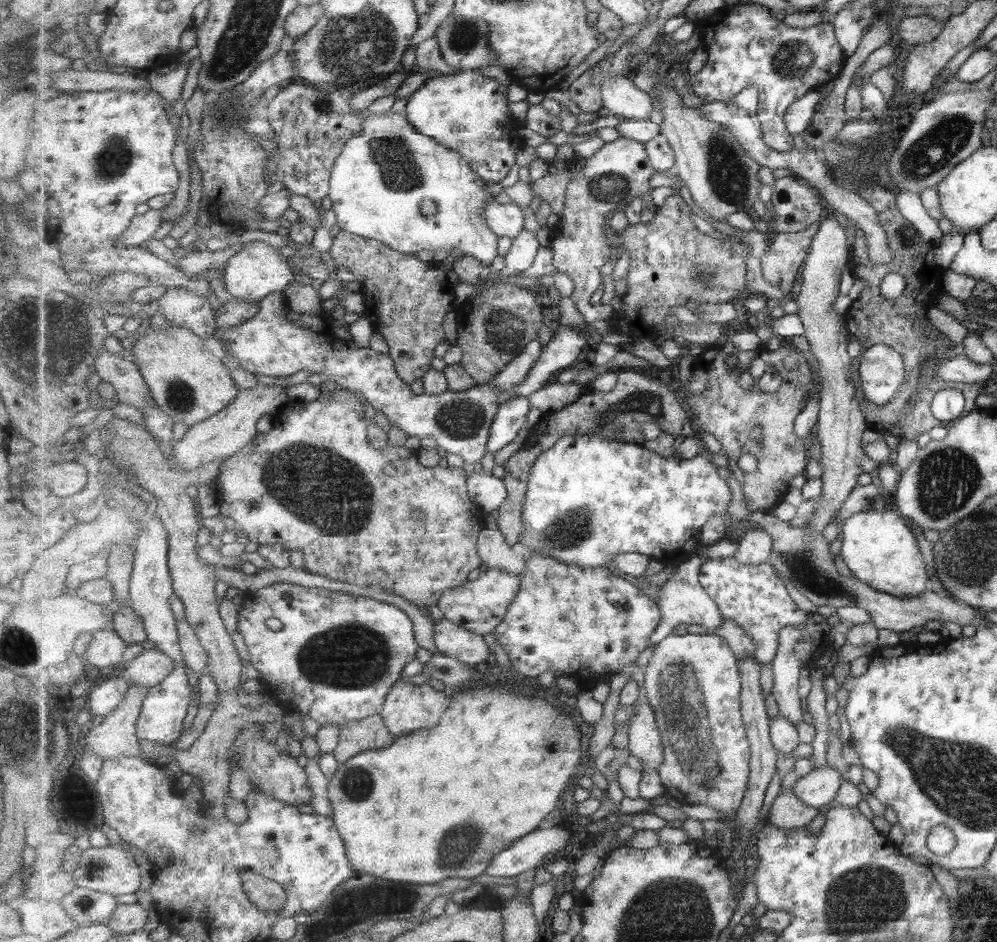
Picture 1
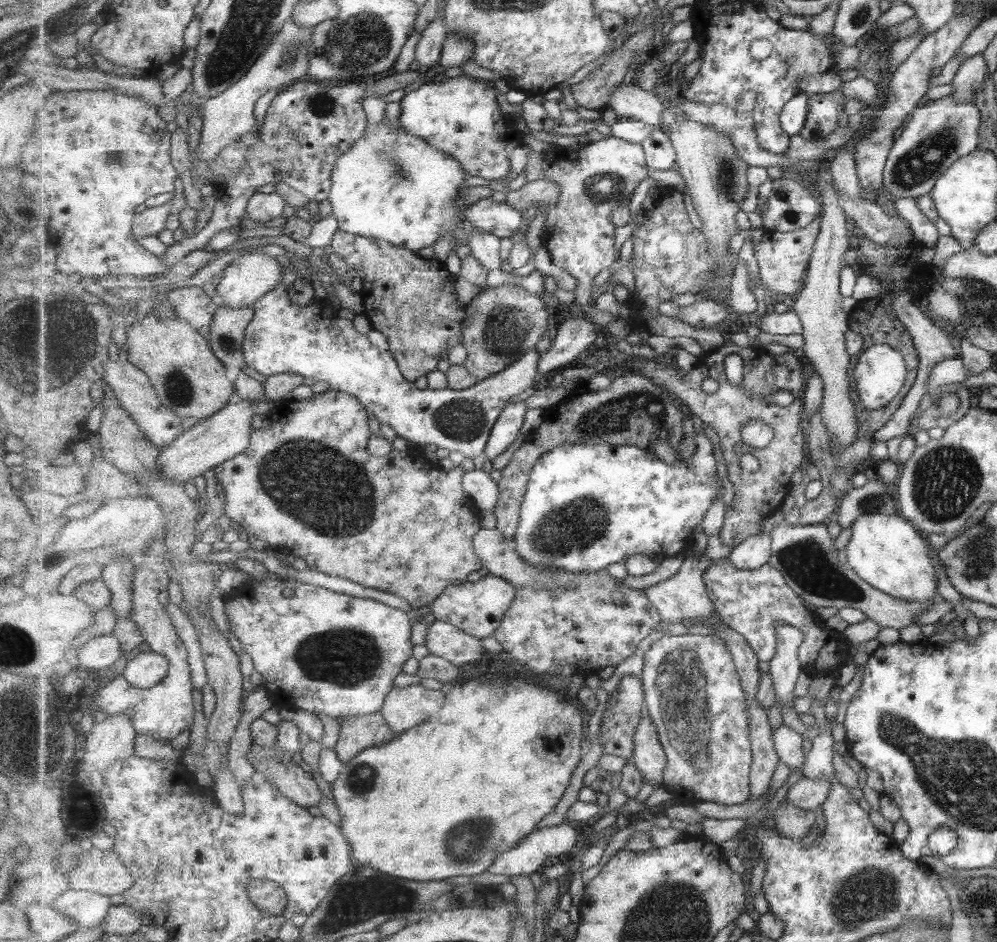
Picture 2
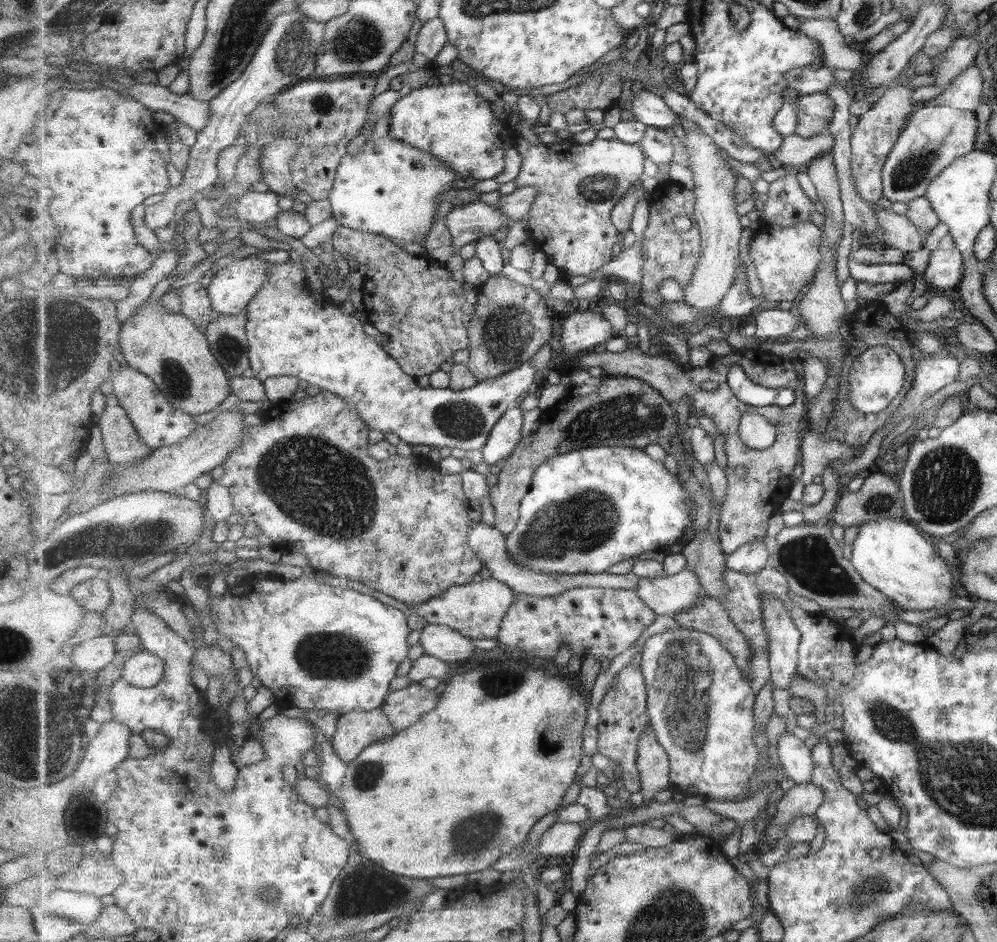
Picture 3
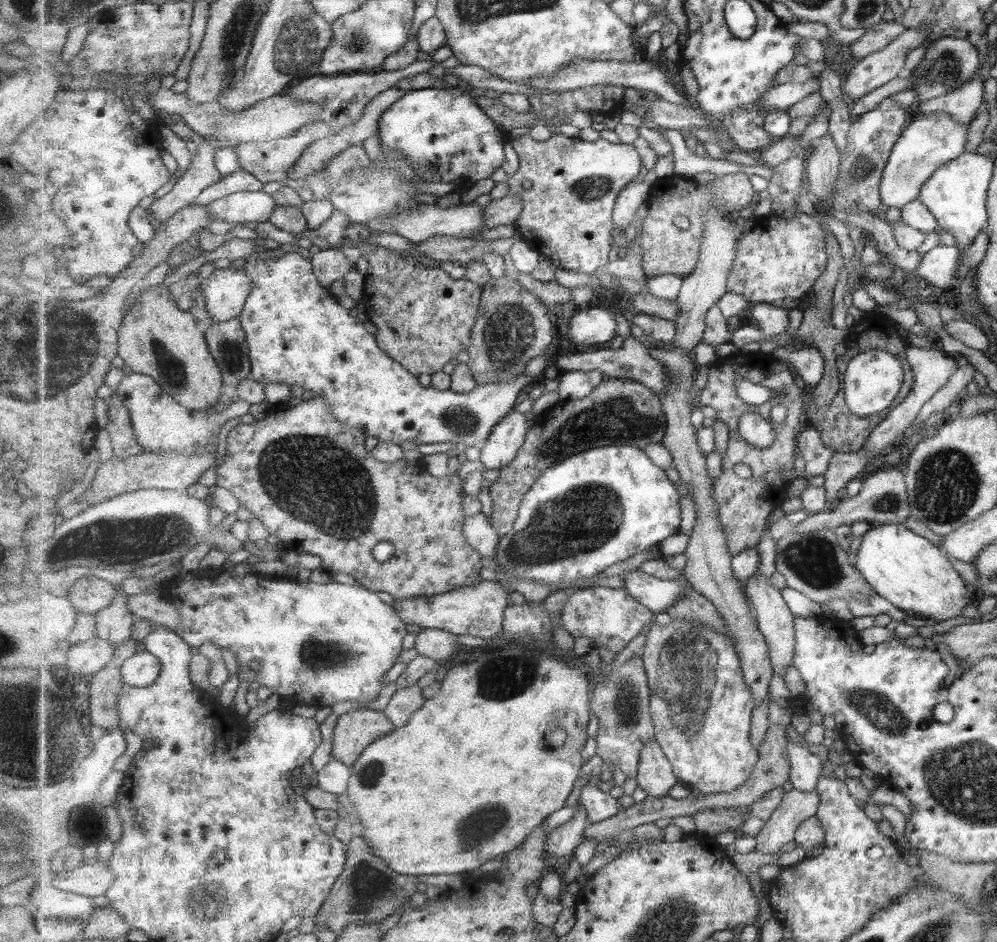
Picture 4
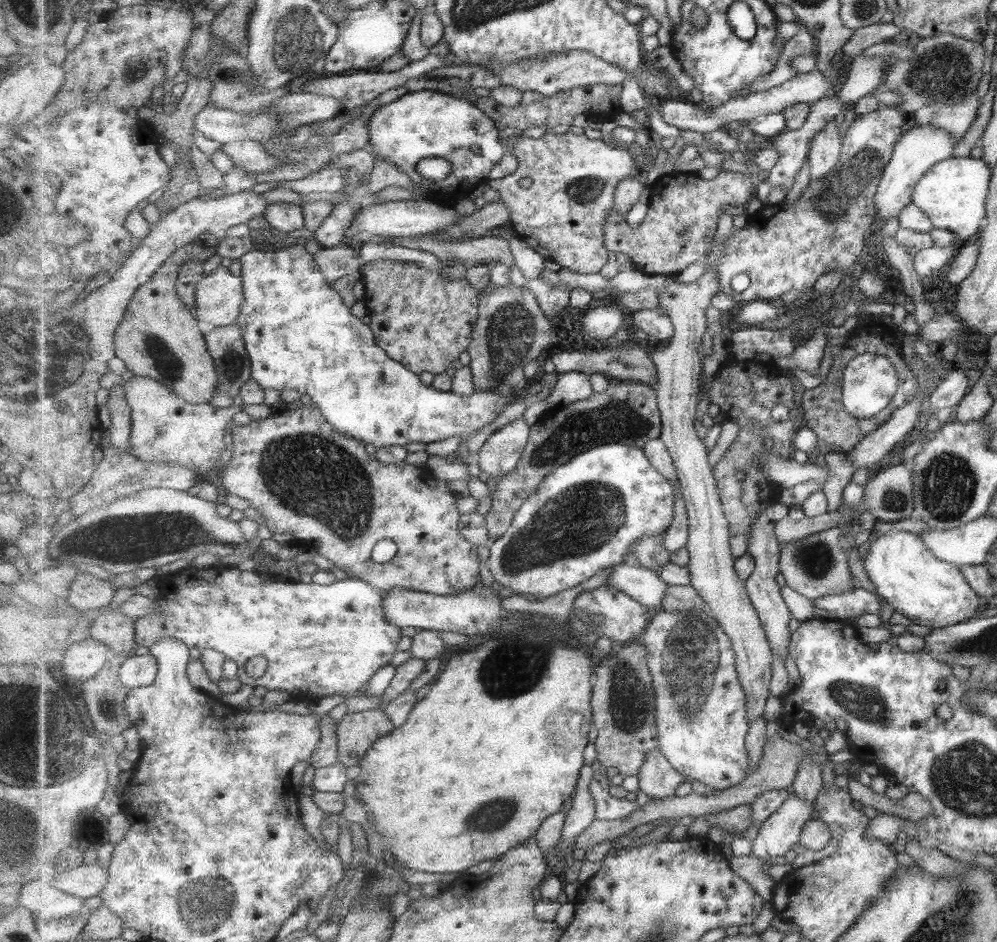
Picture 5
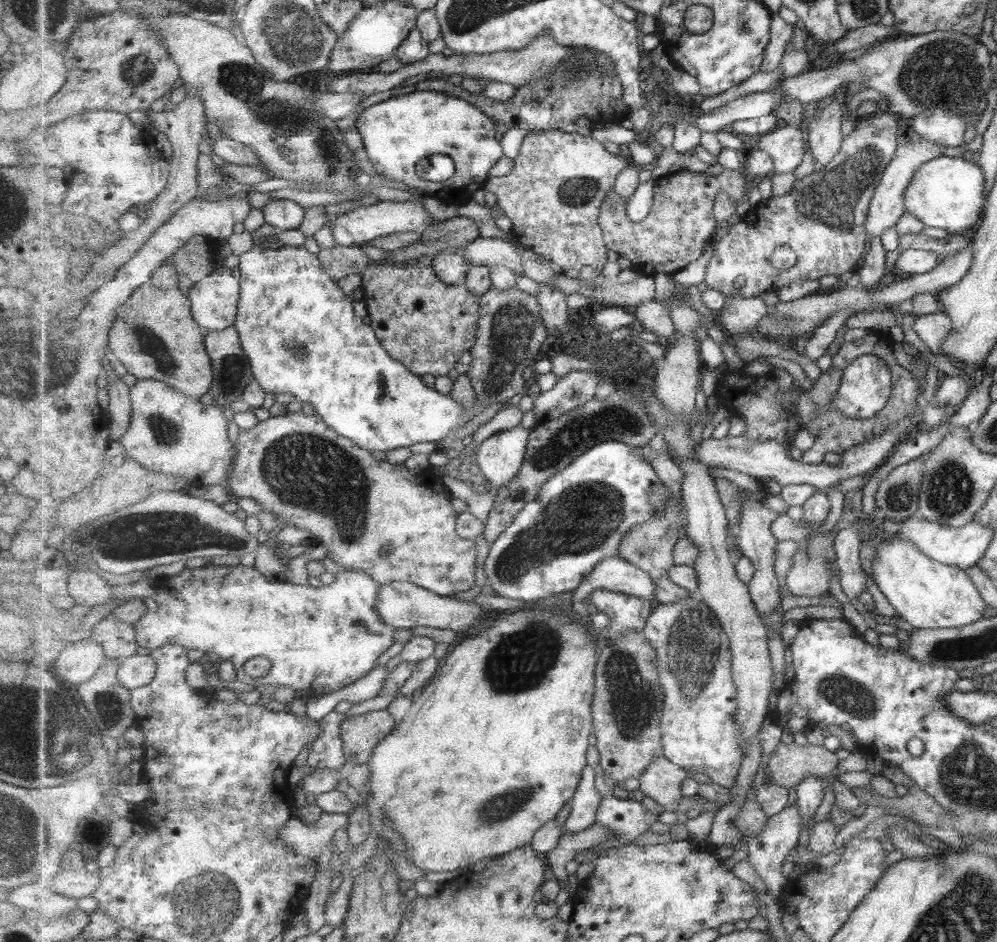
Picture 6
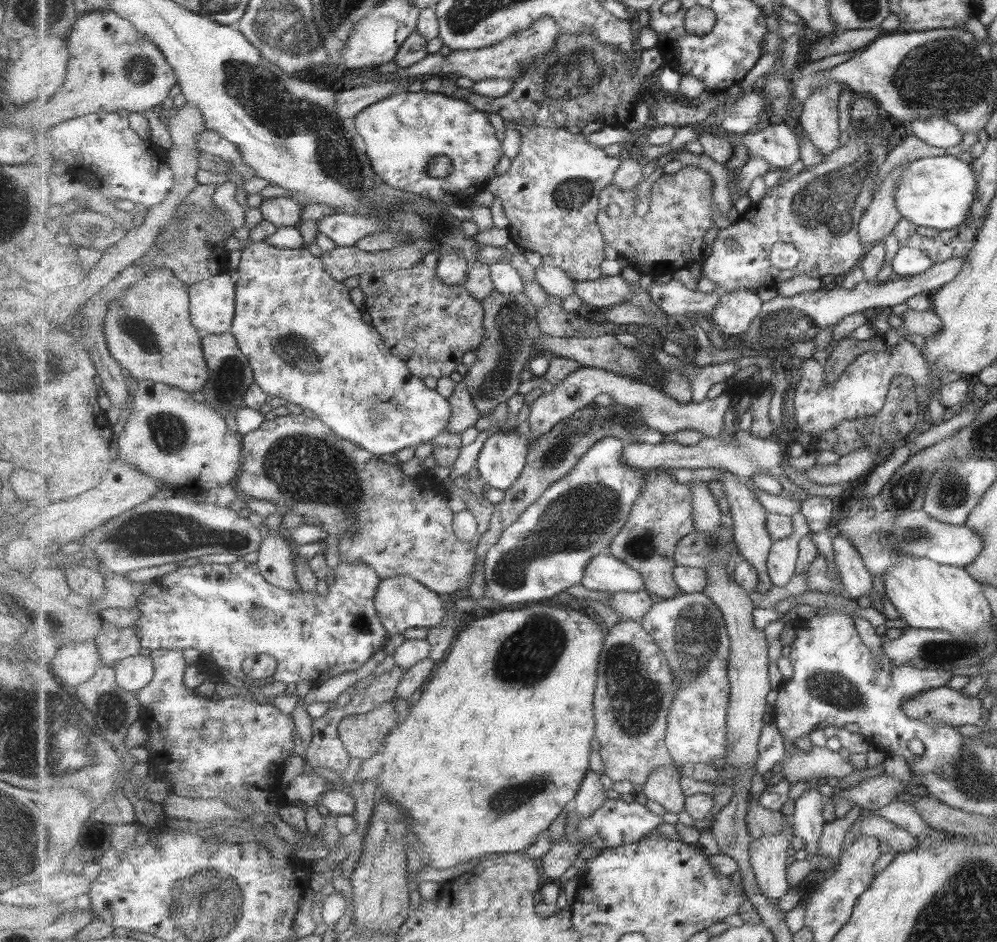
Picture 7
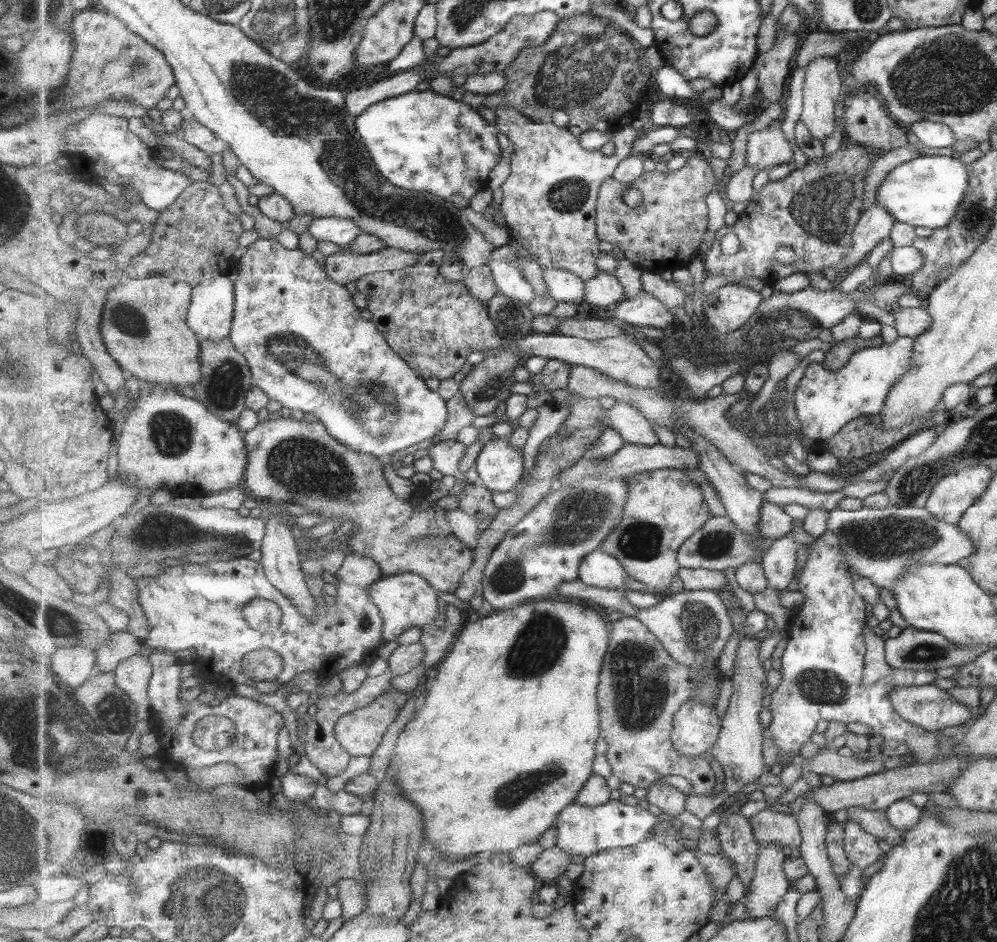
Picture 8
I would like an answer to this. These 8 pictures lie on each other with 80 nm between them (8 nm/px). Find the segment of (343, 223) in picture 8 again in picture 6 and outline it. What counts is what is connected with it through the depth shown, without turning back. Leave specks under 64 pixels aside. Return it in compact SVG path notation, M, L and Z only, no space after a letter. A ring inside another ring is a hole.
M376 202L371 206L357 207L339 215L330 228L336 245L361 247L364 242L374 238L405 231L419 231L433 222L427 210L419 202Z

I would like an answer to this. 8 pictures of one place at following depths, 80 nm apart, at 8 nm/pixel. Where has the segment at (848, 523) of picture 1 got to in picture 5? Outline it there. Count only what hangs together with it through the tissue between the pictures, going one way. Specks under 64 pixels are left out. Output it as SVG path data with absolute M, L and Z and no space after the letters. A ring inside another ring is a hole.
M887 531L877 537L862 563L877 594L914 625L938 629L965 623L981 604L957 566L937 560L922 540L907 531Z

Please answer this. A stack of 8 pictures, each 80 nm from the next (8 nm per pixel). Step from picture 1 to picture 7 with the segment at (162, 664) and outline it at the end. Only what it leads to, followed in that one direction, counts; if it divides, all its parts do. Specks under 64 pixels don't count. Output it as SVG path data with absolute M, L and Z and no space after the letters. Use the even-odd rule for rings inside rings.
M150 655L125 658L115 668L118 686L121 690L131 692L135 698L154 680L156 672Z

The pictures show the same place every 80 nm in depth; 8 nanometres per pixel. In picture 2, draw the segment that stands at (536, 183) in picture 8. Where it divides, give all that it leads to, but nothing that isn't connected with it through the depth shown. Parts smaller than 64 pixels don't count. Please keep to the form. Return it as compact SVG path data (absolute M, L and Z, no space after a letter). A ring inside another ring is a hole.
M612 136L581 149L557 146L553 146L548 152L534 152L531 149L524 172L527 174L527 183L547 179L559 185L559 202L555 206L538 206L538 211L545 215L541 245L551 252L556 266L577 279L577 312L601 325L612 322L611 313L601 313L591 304L595 295L592 287L601 270L614 268L618 263L615 248L616 224L612 220L612 214L615 208L629 202L639 182L648 178L651 168L647 165L645 149L642 144Z

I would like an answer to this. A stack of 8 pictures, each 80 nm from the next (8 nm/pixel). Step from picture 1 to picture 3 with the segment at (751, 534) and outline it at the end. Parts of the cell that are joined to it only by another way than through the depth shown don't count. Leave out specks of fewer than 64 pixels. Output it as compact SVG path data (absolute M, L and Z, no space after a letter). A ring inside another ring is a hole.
M760 540L727 555L728 568L743 574L755 574L769 566L769 557L767 541Z

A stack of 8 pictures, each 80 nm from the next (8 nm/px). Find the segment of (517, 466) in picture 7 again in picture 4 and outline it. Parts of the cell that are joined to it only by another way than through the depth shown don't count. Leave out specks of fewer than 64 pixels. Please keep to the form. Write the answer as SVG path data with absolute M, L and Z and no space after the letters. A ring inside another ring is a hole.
M513 410L480 446L480 461L486 470L502 471L512 464L530 432L527 415Z

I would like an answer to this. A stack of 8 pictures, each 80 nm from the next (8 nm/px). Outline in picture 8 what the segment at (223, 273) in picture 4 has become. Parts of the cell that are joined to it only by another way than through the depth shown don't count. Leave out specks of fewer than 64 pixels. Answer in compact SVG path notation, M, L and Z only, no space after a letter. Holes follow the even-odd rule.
M224 275L206 279L194 288L188 312L189 328L196 332L201 342L219 342L231 334L235 309L235 282Z

